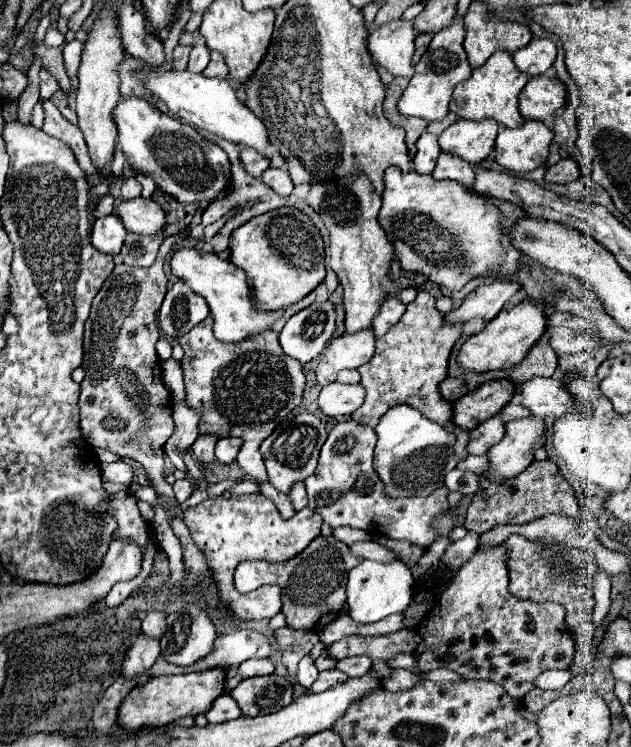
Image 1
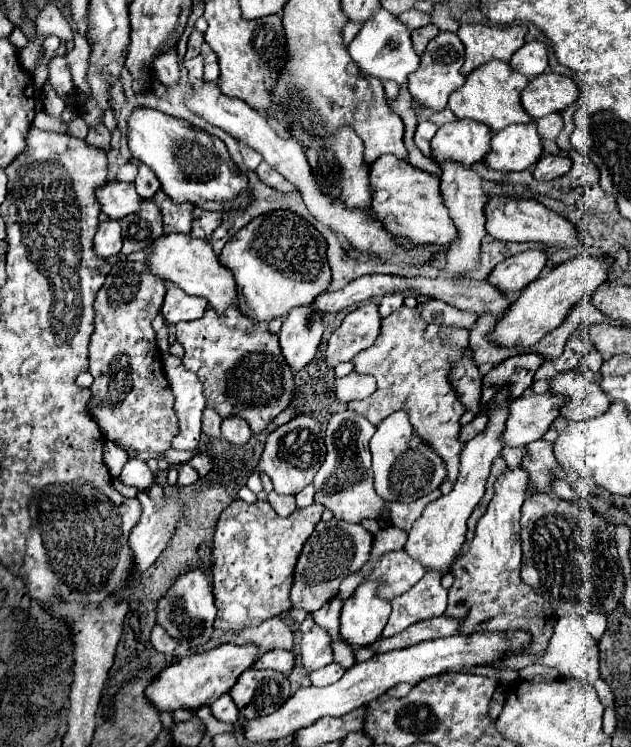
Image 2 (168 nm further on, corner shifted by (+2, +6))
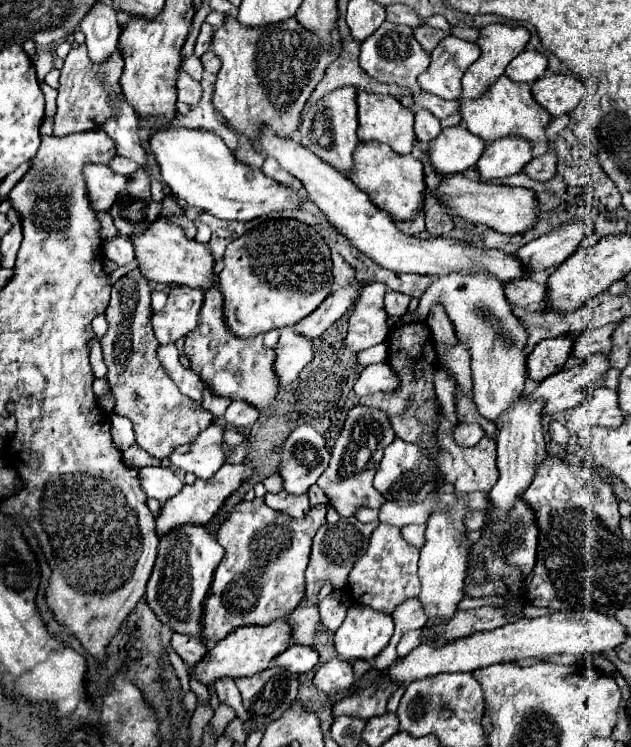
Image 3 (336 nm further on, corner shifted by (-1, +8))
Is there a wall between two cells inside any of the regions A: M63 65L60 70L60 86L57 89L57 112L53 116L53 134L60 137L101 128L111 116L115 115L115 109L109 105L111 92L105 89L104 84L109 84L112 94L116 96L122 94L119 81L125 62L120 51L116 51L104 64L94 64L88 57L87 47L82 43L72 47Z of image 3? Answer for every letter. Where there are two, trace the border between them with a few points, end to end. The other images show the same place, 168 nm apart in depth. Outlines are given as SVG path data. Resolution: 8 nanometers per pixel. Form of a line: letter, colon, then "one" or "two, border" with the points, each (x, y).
A: one

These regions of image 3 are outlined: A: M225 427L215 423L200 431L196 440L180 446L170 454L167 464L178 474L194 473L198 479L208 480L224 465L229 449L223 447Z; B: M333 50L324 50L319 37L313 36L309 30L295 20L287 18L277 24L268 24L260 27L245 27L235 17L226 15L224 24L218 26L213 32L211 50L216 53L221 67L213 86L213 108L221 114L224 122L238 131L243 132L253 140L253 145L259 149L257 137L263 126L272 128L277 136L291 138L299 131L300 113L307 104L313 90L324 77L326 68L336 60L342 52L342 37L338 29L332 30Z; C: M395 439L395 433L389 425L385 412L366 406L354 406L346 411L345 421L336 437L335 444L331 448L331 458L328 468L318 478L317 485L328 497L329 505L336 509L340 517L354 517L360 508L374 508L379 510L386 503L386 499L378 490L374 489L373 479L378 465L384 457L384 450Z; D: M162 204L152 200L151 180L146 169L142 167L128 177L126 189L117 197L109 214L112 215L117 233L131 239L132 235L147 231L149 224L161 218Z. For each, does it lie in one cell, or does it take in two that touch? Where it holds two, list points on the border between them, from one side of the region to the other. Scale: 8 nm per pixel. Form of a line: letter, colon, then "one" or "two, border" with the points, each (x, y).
A: one
B: one
C: one
D: one

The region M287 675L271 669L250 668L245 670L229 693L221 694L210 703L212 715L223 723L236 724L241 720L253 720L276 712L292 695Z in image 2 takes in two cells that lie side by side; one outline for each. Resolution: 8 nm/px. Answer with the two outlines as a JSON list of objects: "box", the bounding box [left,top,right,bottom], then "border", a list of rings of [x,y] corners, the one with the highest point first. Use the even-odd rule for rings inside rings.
[{"box":[228,669,292,720],"border":[[[271,669],[245,670],[228,693],[235,702],[241,720],[253,720],[276,712],[292,695],[287,675]]]},{"box":[210,693,241,725],"border":[[[228,693],[221,694],[217,700],[210,703],[210,708],[212,715],[223,723],[226,722],[235,725],[241,721],[239,710],[235,702],[233,702],[233,698]]]}]

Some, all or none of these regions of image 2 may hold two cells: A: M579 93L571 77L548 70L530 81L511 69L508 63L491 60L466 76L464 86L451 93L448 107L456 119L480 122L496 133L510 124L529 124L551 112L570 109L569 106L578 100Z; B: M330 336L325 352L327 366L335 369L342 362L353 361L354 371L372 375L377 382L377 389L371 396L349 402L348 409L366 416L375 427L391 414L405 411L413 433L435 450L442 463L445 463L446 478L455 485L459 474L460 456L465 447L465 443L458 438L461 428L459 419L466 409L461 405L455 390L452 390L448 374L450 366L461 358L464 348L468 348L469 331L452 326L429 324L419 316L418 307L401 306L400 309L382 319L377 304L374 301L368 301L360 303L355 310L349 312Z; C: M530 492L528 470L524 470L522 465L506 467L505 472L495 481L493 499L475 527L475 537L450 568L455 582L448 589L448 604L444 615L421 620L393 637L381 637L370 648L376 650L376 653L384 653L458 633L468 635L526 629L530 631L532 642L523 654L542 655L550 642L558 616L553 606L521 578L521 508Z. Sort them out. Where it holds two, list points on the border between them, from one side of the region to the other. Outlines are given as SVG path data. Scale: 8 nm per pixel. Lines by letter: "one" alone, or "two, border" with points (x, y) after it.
A: two, border (530, 81), (521, 91), (520, 101), (526, 113), (533, 120)
B: two, border (382, 319), (379, 332), (373, 343), (360, 351), (351, 360)
C: two, border (444, 615), (456, 617), (461, 622), (460, 632)

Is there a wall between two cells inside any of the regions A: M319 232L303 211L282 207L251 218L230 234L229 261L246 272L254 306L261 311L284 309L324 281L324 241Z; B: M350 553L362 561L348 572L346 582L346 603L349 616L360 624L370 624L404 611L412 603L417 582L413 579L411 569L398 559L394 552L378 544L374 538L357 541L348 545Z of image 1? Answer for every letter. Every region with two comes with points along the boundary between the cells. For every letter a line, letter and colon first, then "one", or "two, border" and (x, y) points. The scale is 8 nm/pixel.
A: one
B: two, border (362, 559), (380, 560), (397, 559)

